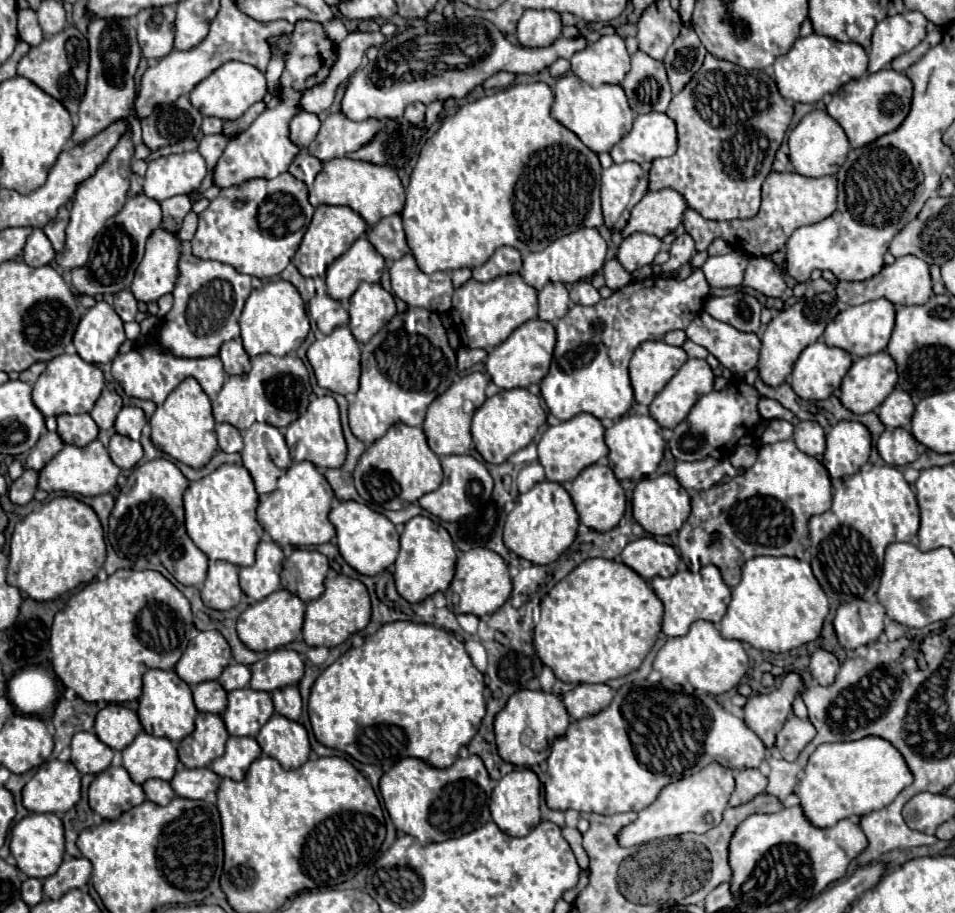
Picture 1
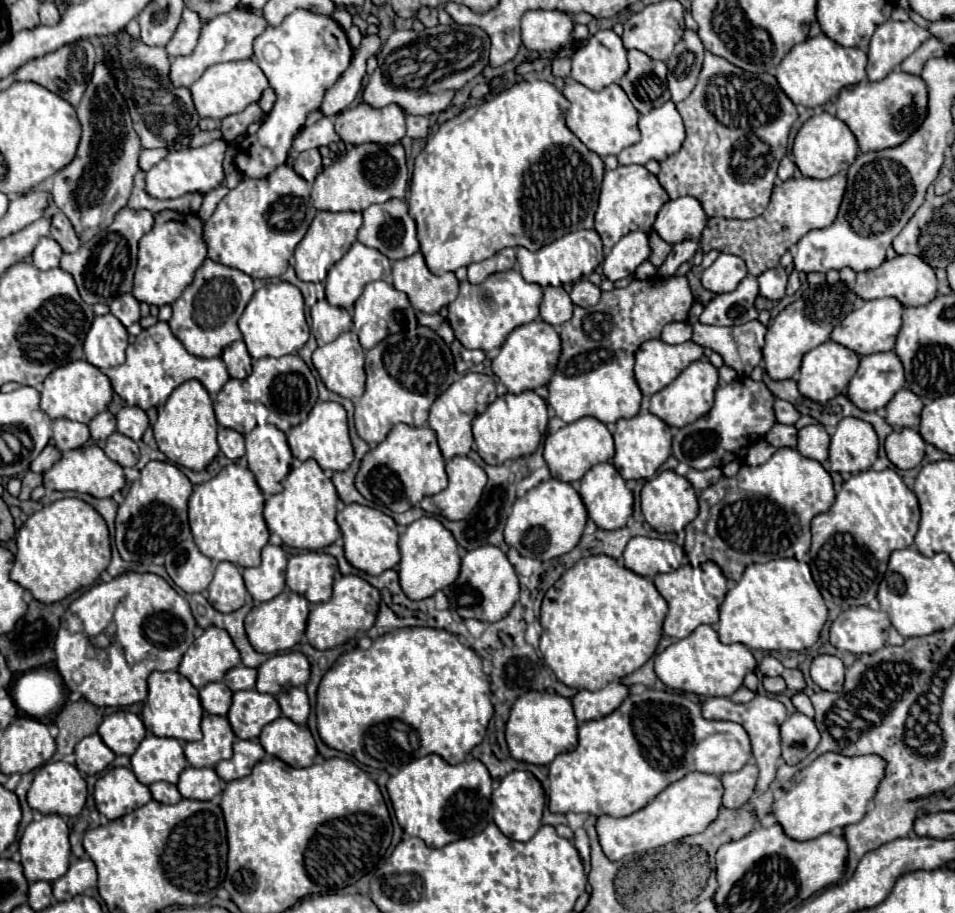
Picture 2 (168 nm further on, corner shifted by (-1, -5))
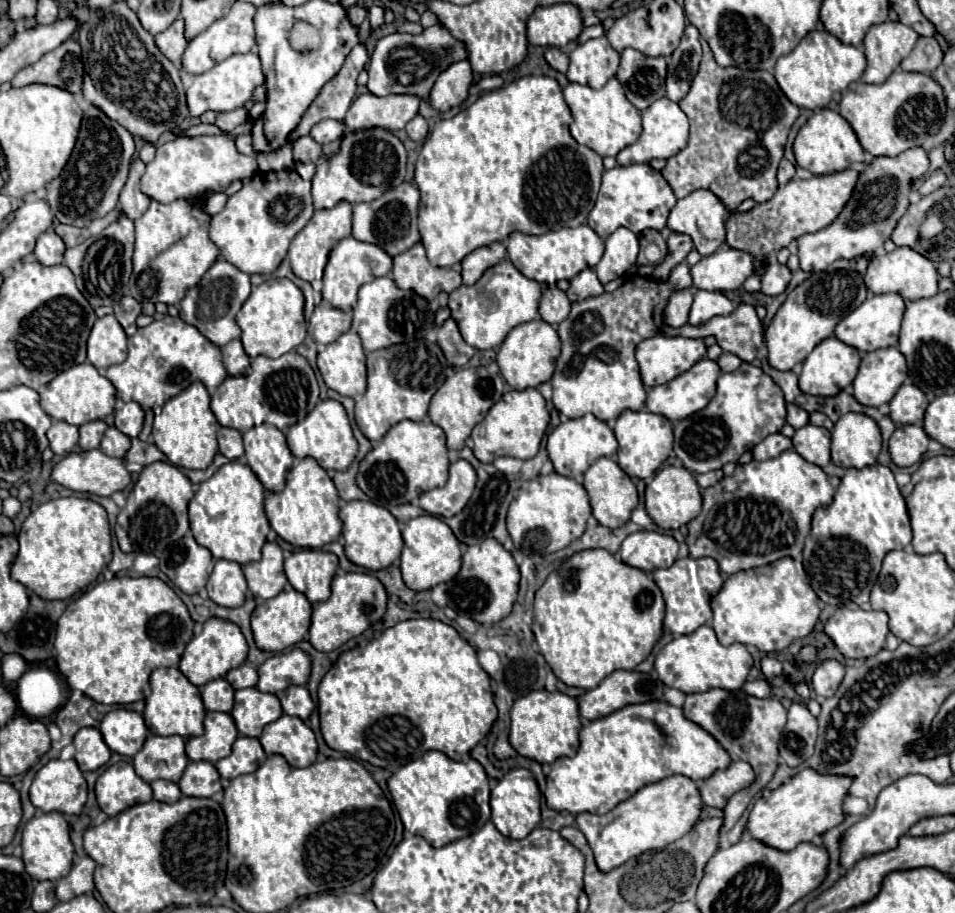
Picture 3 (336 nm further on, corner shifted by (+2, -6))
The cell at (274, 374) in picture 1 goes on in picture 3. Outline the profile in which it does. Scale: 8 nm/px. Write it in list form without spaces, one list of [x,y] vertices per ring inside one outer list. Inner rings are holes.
[[[289,351],[287,355],[281,355],[281,357],[277,357],[277,359],[267,359],[267,357],[255,357],[249,361],[249,369],[247,369],[247,373],[243,375],[243,377],[227,377],[219,387],[217,387],[217,391],[213,393],[213,397],[211,397],[211,411],[215,413],[215,417],[217,417],[217,421],[223,425],[223,427],[233,427],[233,429],[237,429],[237,431],[241,432],[242,438],[243,433],[247,433],[251,427],[259,427],[259,425],[263,425],[263,423],[271,423],[271,425],[275,425],[277,429],[287,429],[287,427],[291,427],[291,425],[295,425],[295,423],[299,423],[299,421],[303,421],[305,417],[307,417],[307,413],[317,405],[317,401],[319,401],[319,387],[317,387],[317,379],[315,379],[315,373],[313,373],[313,369],[309,367],[309,363],[307,363],[307,359],[305,357],[301,357],[299,353],[295,353],[295,351]]]

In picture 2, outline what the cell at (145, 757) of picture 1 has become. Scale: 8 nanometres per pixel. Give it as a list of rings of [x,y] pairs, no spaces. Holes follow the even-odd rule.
[[[154,734],[140,742],[130,760],[136,778],[146,786],[158,780],[176,784],[180,772],[188,766],[184,748],[176,738],[158,738]]]

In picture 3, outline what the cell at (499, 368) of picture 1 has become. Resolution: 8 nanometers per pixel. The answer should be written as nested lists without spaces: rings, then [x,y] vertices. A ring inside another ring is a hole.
[[[535,319],[511,329],[511,333],[505,337],[497,353],[497,365],[511,389],[521,391],[529,387],[539,387],[541,383],[551,379],[559,351],[561,351],[561,341],[557,331],[543,319]]]

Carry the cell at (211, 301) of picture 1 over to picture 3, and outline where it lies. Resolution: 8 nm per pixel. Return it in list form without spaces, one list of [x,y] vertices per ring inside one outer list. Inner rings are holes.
[[[219,257],[211,265],[211,269],[203,275],[203,279],[195,287],[187,289],[183,301],[179,303],[179,319],[197,327],[199,333],[203,337],[207,337],[213,345],[223,347],[229,341],[239,339],[239,335],[241,335],[241,329],[235,323],[235,315],[239,313],[239,309],[245,303],[245,299],[249,297],[249,293],[251,293],[249,275]]]

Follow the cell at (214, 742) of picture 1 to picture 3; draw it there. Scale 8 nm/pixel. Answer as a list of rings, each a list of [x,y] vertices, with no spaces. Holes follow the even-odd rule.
[[[207,713],[205,715],[205,733],[201,737],[191,737],[185,743],[187,757],[191,761],[209,761],[217,763],[223,757],[231,755],[231,745],[237,739],[237,729],[229,713]]]

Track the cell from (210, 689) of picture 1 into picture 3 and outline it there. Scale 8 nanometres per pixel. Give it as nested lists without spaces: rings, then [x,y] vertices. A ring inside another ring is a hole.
[[[215,679],[201,687],[203,705],[207,711],[229,713],[233,707],[233,687],[225,679]]]

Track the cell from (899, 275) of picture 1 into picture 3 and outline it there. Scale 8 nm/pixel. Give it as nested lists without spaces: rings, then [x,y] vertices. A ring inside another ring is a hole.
[[[897,247],[891,253],[871,259],[865,271],[865,285],[875,295],[899,293],[903,299],[917,301],[917,299],[925,299],[937,293],[937,269],[929,259],[923,259],[923,255],[911,251],[909,247]]]

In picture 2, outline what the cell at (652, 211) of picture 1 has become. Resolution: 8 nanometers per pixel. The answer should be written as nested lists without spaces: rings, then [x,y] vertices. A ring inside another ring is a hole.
[[[684,196],[678,200],[670,200],[662,206],[654,222],[654,230],[668,244],[676,244],[682,240],[698,242],[706,222],[708,216],[702,210],[702,204],[692,196]]]

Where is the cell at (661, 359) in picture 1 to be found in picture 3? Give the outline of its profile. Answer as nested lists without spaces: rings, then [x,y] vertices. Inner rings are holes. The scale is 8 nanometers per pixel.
[[[655,335],[637,345],[637,363],[645,387],[669,383],[707,355],[703,339]]]

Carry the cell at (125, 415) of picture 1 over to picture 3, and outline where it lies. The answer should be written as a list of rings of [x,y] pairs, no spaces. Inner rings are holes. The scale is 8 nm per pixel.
[[[123,403],[115,411],[115,427],[127,437],[137,437],[143,429],[143,409],[137,403]]]

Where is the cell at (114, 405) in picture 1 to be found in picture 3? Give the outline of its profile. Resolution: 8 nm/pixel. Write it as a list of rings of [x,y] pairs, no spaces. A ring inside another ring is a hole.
[[[89,421],[85,425],[79,427],[79,433],[81,433],[81,439],[79,439],[79,445],[89,451],[89,449],[97,449],[101,439],[103,439],[103,433],[107,429],[107,423],[105,421]]]

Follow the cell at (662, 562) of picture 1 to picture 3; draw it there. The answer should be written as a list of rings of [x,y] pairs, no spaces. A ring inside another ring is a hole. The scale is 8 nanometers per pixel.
[[[637,531],[631,533],[621,543],[623,563],[637,567],[645,573],[655,569],[667,569],[675,563],[679,543],[669,535],[659,535],[655,531]]]

